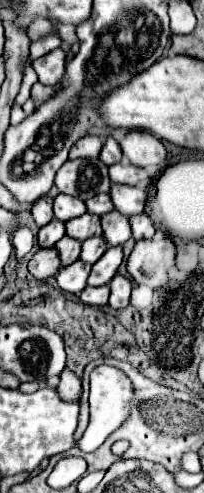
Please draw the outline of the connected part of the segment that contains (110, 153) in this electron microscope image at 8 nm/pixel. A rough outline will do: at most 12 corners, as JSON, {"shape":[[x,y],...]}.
{"shape":[[111,135],[105,139],[99,159],[105,165],[123,159],[121,147]]}

